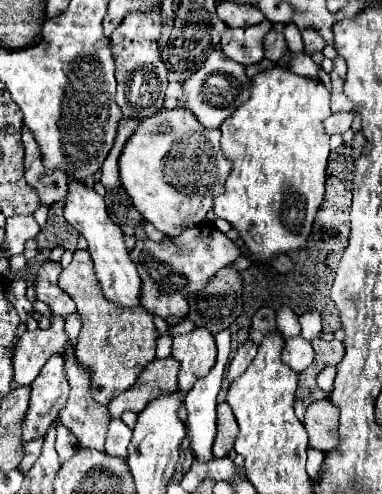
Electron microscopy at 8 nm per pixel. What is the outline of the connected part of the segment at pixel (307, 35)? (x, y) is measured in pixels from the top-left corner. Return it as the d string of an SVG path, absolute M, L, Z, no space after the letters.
M314 28L302 30L302 40L304 40L304 50L306 50L306 54L312 54L314 50L322 50L322 48L326 46L324 38L322 38L320 32L314 30Z

